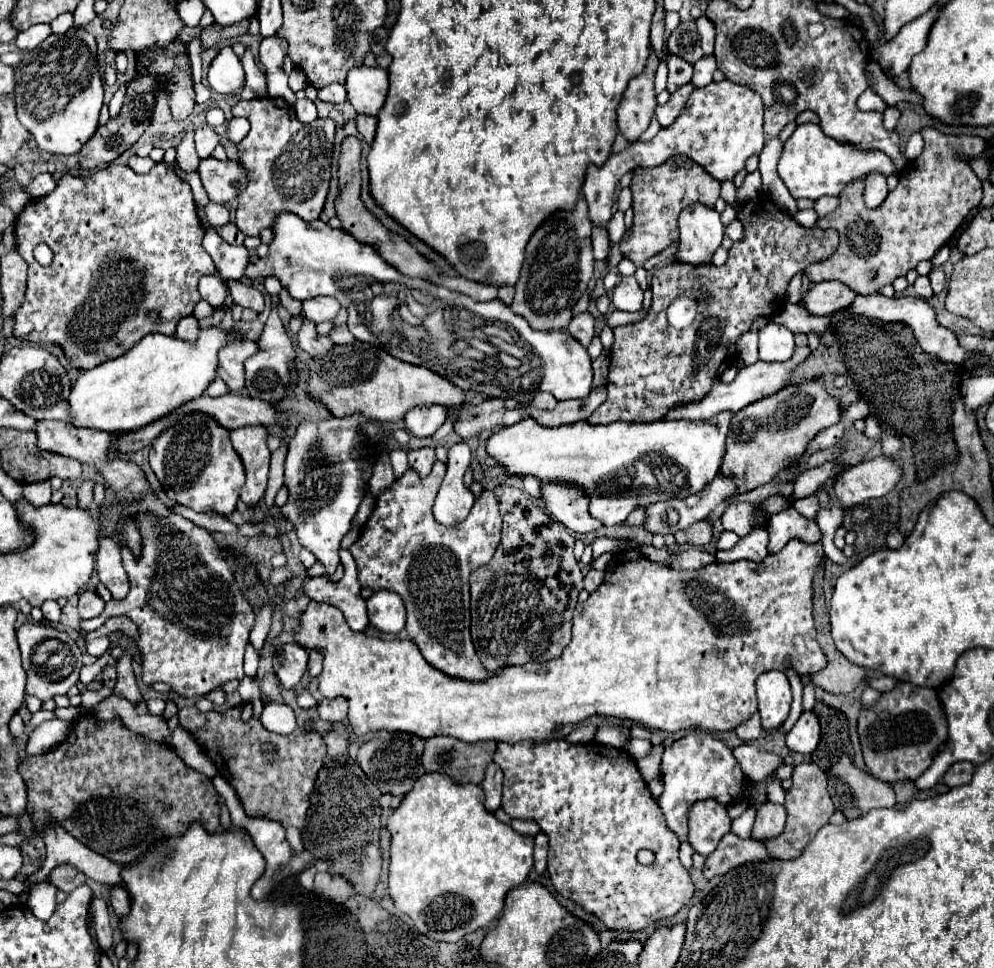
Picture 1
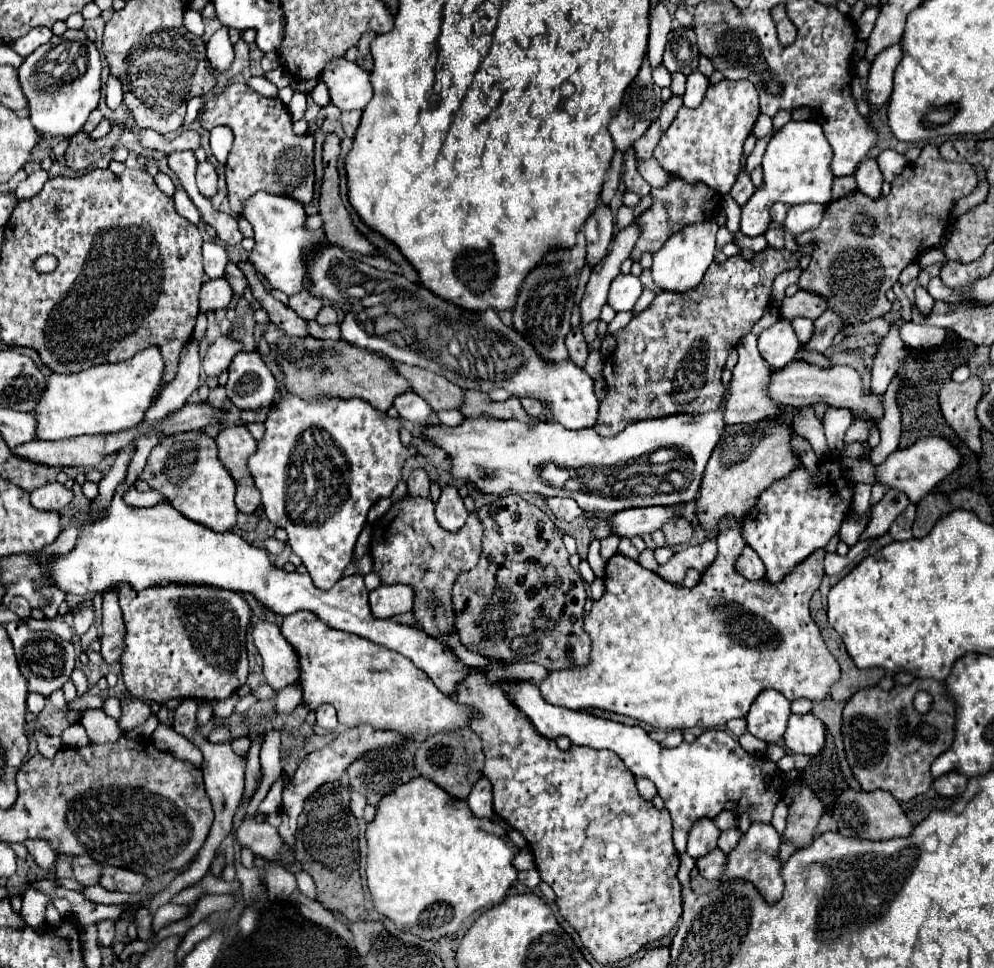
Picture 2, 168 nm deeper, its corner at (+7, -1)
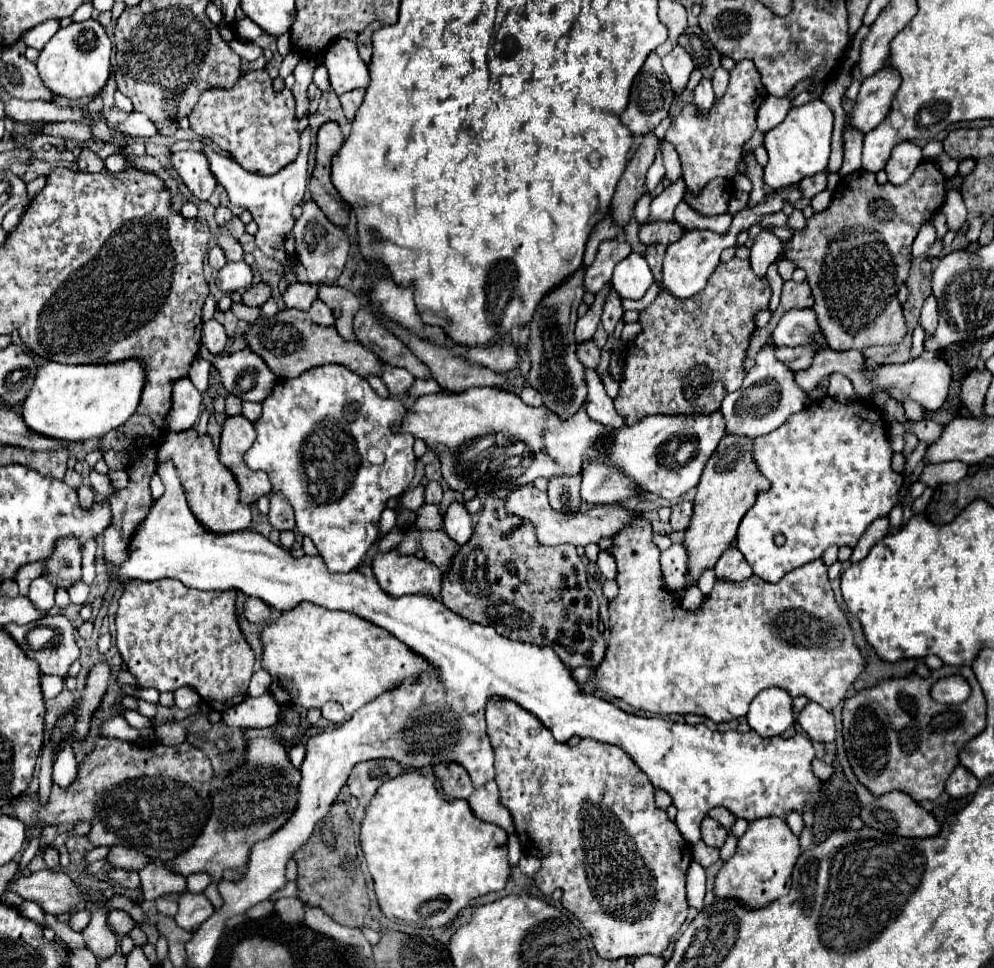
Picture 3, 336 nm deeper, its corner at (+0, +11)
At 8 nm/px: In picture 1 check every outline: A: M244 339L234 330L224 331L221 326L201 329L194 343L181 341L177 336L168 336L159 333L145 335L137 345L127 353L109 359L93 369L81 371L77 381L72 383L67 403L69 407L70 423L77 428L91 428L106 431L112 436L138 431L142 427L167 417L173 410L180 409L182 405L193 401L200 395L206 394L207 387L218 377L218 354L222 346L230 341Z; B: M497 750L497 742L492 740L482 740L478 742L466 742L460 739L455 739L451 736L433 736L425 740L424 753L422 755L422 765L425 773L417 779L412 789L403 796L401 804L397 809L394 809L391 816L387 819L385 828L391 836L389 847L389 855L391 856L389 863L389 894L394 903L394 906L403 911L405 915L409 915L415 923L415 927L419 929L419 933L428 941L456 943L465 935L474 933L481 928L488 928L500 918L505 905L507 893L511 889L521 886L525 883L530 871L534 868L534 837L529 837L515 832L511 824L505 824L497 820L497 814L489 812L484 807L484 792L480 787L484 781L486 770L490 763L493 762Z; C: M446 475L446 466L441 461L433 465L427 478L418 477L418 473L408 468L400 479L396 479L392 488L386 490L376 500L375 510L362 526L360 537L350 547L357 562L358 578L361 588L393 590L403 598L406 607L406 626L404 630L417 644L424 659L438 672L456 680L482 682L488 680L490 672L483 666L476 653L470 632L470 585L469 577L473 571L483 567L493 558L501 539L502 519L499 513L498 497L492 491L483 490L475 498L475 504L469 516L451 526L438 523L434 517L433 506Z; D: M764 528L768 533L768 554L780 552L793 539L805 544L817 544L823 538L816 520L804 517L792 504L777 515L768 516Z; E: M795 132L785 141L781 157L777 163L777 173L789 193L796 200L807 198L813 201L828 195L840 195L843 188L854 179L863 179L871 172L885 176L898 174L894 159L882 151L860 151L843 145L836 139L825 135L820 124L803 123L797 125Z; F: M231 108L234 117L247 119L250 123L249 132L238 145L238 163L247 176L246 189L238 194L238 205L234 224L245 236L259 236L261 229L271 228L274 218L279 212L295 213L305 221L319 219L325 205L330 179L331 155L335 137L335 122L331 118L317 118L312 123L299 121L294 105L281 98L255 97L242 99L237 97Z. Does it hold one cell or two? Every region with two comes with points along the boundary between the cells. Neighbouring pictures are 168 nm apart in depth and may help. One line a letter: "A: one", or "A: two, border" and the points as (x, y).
A: one
B: two, border (425, 773), (438, 772), (448, 776), (455, 783), (479, 785)
C: one
D: one
E: one
F: one

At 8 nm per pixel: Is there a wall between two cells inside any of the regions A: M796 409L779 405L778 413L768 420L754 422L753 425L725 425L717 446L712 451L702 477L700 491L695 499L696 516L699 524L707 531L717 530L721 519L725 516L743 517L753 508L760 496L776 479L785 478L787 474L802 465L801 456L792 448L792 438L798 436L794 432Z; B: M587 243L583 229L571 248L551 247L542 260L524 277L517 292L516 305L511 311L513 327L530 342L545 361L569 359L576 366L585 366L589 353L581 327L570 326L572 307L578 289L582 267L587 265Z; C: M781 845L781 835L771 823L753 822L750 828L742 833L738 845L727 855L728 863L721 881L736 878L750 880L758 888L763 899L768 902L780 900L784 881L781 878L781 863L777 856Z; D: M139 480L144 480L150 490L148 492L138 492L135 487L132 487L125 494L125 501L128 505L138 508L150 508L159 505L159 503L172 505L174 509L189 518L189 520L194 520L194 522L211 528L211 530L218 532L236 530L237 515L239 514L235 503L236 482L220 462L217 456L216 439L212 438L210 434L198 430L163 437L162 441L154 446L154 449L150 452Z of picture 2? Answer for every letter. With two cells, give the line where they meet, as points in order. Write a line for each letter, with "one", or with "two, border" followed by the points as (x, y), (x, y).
A: one
B: two, border (571, 328), (564, 339), (569, 358)
C: one
D: two, border (150, 489), (156, 489), (170, 504)

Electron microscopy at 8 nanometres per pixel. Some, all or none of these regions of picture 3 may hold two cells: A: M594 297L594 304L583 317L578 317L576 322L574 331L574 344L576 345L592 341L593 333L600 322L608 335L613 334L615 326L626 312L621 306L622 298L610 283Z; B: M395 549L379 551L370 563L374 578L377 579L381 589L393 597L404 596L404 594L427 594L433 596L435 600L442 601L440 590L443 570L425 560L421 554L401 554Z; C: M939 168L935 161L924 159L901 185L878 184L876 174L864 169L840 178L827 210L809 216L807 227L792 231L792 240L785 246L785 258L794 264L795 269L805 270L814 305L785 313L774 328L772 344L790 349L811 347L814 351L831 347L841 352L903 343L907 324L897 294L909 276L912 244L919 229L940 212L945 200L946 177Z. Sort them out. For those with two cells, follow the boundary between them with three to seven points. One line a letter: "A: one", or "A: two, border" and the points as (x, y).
A: two, border (611, 286), (604, 298), (600, 321)
B: one
C: two, border (812, 307), (818, 326), (828, 346)

